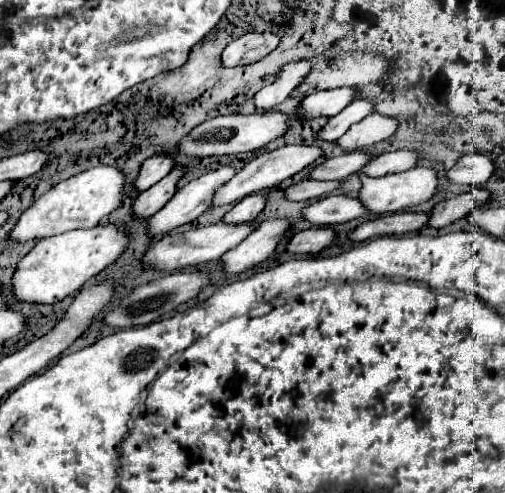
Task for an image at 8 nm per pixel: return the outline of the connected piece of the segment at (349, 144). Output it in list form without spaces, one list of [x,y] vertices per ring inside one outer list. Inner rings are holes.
[[[372,113],[372,117],[366,117],[364,121],[352,125],[340,139],[338,145],[344,151],[354,151],[354,149],[364,149],[364,147],[372,147],[378,141],[388,139],[390,135],[396,133],[398,129],[398,119],[394,117],[386,117],[380,113]]]

